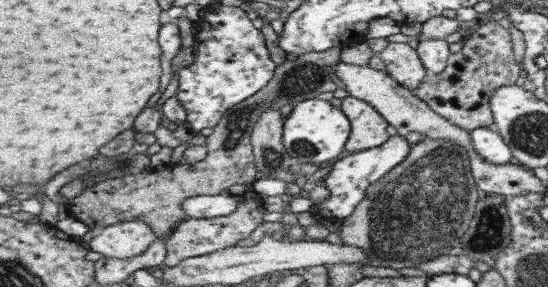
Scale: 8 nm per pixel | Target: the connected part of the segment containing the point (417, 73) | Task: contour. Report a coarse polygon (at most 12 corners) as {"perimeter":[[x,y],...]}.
{"perimeter":[[388,43],[378,56],[409,89],[428,76],[419,51]]}

